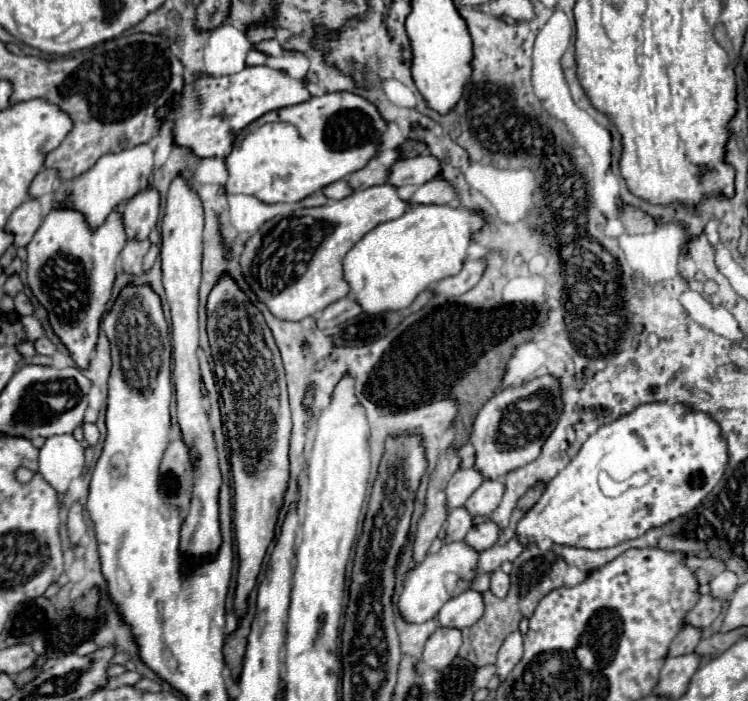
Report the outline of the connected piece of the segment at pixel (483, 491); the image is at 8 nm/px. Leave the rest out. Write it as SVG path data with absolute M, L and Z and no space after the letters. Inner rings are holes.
M486 479L486 481L480 485L480 489L466 501L464 507L466 507L468 513L472 513L474 517L476 517L476 515L488 517L488 515L500 505L502 495L504 495L504 489L506 489L504 481L500 481L500 479Z

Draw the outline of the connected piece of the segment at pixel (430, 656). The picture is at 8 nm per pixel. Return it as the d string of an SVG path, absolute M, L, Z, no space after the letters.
M438 627L436 633L428 639L422 661L418 667L418 671L424 671L428 667L434 669L444 669L448 667L462 645L462 631L460 629L452 629L452 627Z

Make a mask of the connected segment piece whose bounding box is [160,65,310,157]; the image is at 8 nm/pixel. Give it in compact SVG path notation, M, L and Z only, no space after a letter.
M262 65L262 67L246 67L244 71L240 71L236 75L226 75L226 77L216 77L216 79L198 77L198 81L194 85L184 85L178 107L160 109L160 117L164 121L166 119L174 121L174 143L176 145L190 147L200 157L228 157L228 153L232 151L232 145L236 143L238 133L246 125L250 125L252 121L256 121L258 117L262 117L268 111L298 105L308 99L310 99L310 91L308 91L306 79L292 79L286 71L278 71L278 69Z

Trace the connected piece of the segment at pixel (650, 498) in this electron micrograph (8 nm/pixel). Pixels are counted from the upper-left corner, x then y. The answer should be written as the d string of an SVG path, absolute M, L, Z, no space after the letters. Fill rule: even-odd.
M644 403L632 413L602 425L588 437L580 453L548 481L540 501L520 519L516 535L522 545L552 539L560 545L602 549L614 547L628 539L636 539L652 527L662 527L690 511L716 487L728 469L728 443L722 437L720 425L710 413L696 411L682 403Z

